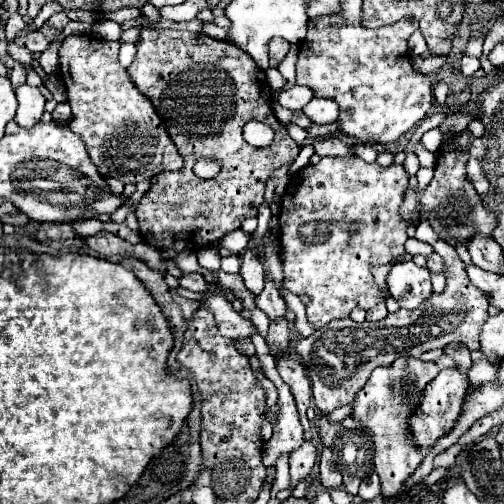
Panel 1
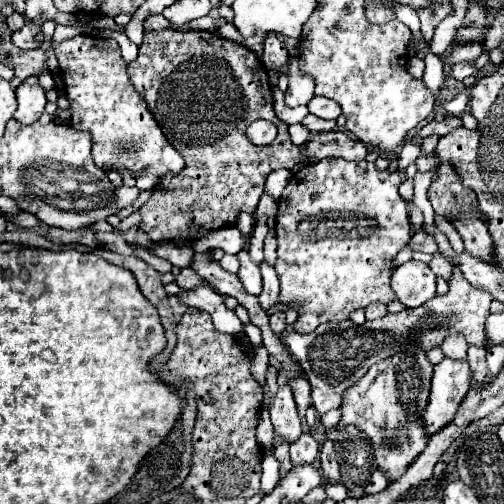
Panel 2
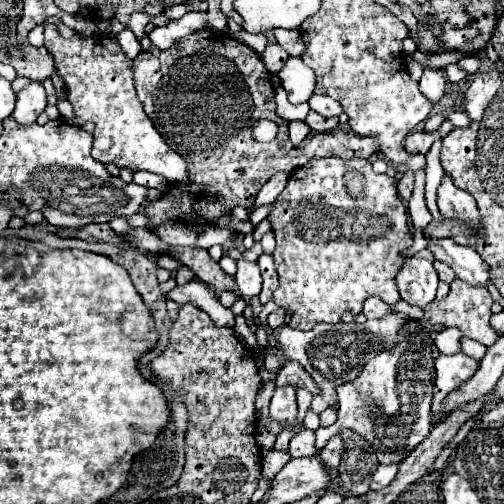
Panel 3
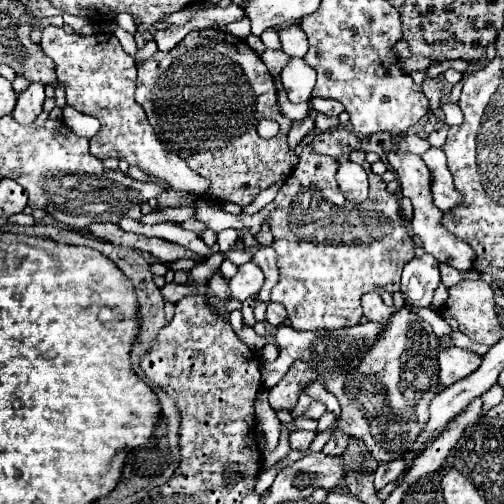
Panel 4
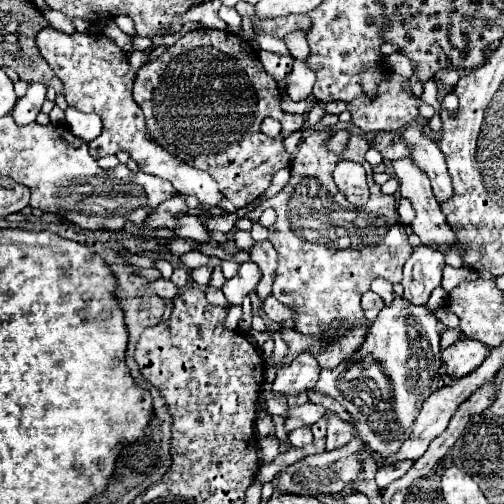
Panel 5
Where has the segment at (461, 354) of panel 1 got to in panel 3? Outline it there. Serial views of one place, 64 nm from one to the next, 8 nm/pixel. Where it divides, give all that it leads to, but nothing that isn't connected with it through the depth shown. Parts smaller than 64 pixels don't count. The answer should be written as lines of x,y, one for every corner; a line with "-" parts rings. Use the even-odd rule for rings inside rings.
456,327
448,328
434,336
434,344
443,354
456,354
461,352
461,346
458,342
463,336
462,332

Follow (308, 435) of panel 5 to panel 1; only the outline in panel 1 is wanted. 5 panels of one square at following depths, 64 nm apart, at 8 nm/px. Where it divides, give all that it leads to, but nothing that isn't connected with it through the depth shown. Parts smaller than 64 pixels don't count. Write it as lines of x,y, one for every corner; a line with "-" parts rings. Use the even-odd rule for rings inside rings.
304,440
304,444
296,448
296,452
290,454
290,482
292,484
296,484
306,474
310,474
316,462
316,456
318,456
318,450
312,440

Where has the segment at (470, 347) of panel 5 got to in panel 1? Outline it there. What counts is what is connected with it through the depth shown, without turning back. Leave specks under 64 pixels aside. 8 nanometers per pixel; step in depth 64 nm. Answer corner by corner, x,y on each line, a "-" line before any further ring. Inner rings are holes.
458,366
456,368
444,368
424,390
424,402
418,406
418,410
414,412
414,416
410,418
410,428
414,434
414,442
422,448
432,446
444,432
448,432
452,428
452,424
456,424
458,416
460,416
460,408
462,402
468,394
468,374
464,374

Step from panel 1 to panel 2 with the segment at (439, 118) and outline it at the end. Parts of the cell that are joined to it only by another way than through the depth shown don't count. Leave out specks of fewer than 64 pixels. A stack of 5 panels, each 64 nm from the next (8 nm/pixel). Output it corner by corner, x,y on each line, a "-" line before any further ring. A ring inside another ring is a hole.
407,141
399,154
398,170
405,171
406,168
417,160
421,153
421,148
412,141

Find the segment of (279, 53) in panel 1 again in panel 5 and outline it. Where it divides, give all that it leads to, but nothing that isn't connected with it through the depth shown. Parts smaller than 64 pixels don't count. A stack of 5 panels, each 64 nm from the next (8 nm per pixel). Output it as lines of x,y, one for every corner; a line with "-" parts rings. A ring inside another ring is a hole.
258,52
258,58
264,66
264,70
276,80
276,82
284,82
288,78
288,72
292,68
292,56
280,56
280,54
272,54
272,52

